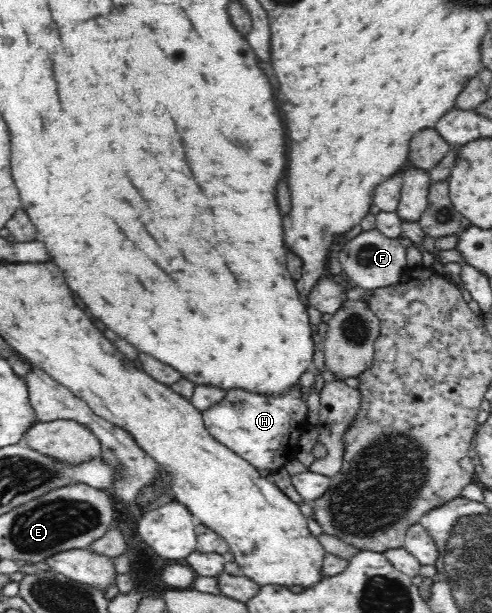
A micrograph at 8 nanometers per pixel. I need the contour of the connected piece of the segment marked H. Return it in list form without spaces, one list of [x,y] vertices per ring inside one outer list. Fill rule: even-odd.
[[[298,383],[281,393],[255,394],[246,389],[228,389],[222,402],[202,411],[201,415],[212,438],[246,459],[256,471],[277,472],[295,459],[309,413]]]

